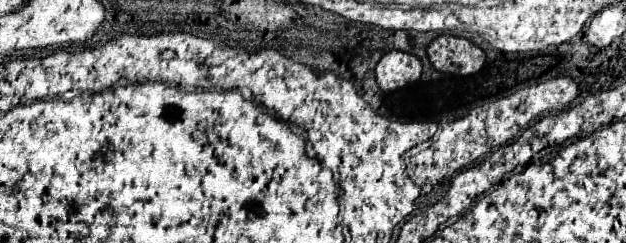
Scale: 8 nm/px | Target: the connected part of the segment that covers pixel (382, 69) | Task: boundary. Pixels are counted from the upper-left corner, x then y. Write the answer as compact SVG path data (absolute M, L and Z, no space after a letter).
M389 51L377 63L375 75L377 75L377 85L385 93L393 93L397 89L403 89L403 87L419 81L421 61L411 53Z

